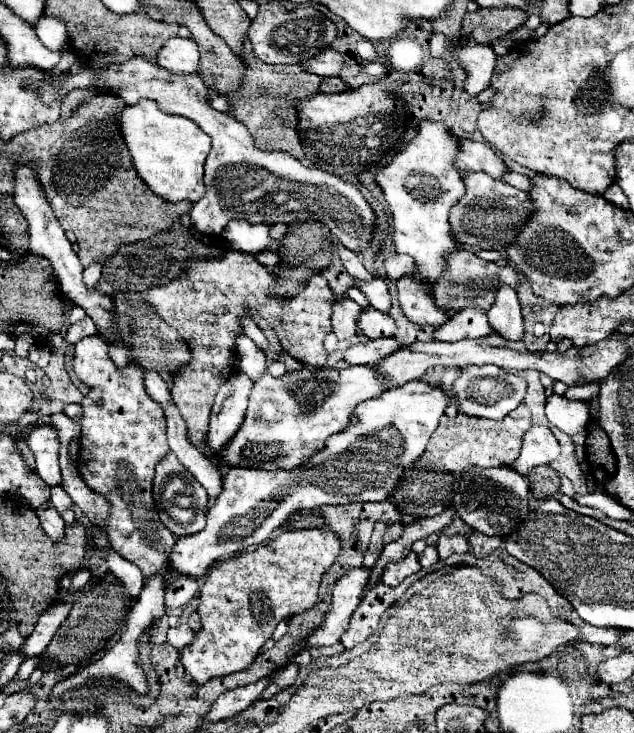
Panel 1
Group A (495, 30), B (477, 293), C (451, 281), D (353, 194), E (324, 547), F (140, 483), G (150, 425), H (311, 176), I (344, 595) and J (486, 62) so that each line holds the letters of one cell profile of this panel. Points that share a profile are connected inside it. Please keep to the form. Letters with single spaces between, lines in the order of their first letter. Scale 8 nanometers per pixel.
A
B C
D H
E
F G
I
J

